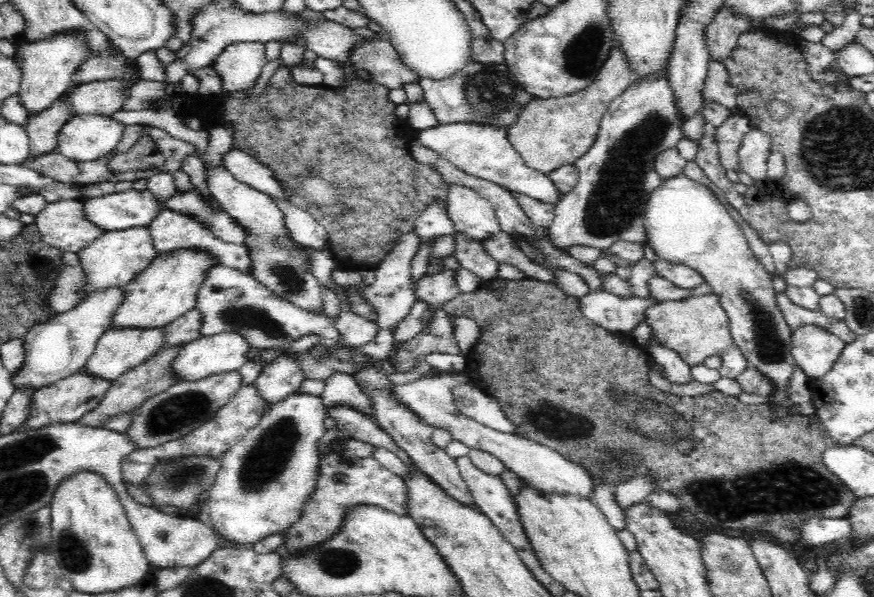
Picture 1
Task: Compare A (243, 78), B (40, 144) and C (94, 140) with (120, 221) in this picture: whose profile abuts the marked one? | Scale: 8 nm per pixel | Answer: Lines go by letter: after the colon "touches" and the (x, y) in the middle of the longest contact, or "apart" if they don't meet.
A: apart
B: apart
C: apart

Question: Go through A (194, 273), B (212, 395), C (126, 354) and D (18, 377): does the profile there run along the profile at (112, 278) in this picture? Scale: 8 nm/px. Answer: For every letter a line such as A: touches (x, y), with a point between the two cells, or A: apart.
A: touches (139, 273)
B: apart
C: apart
D: touches (99, 293)

